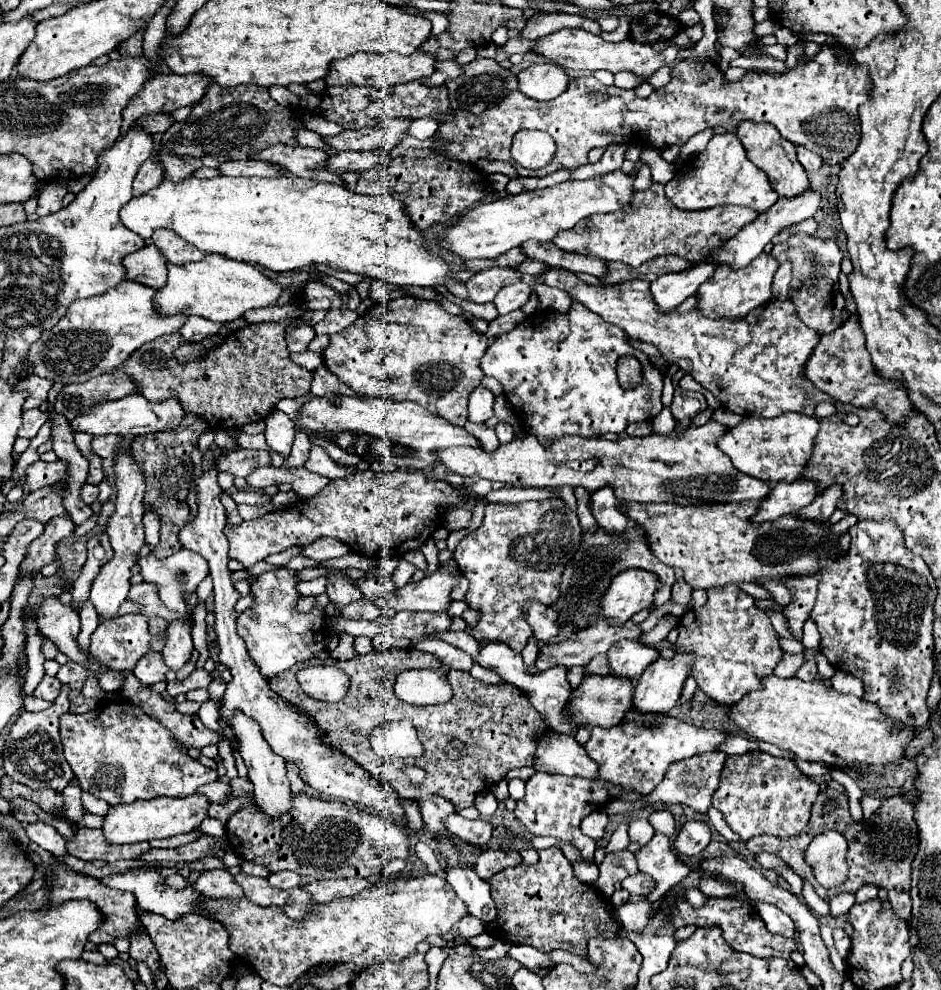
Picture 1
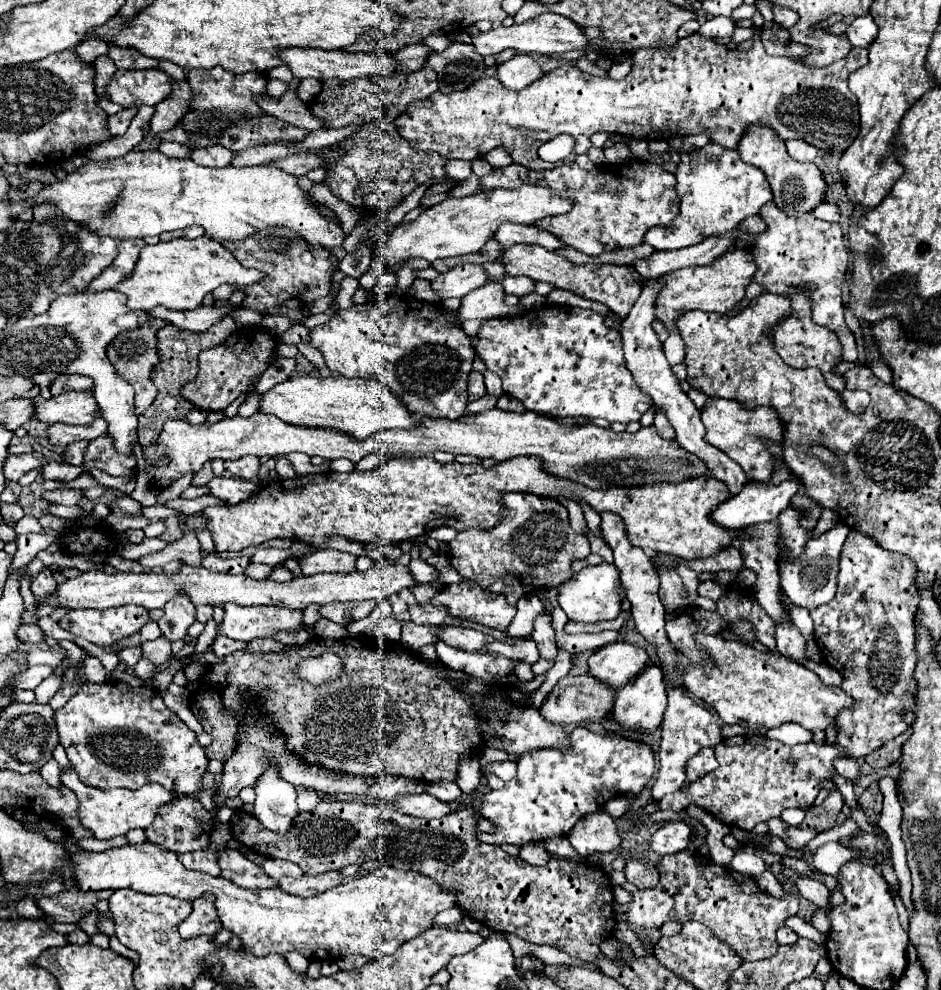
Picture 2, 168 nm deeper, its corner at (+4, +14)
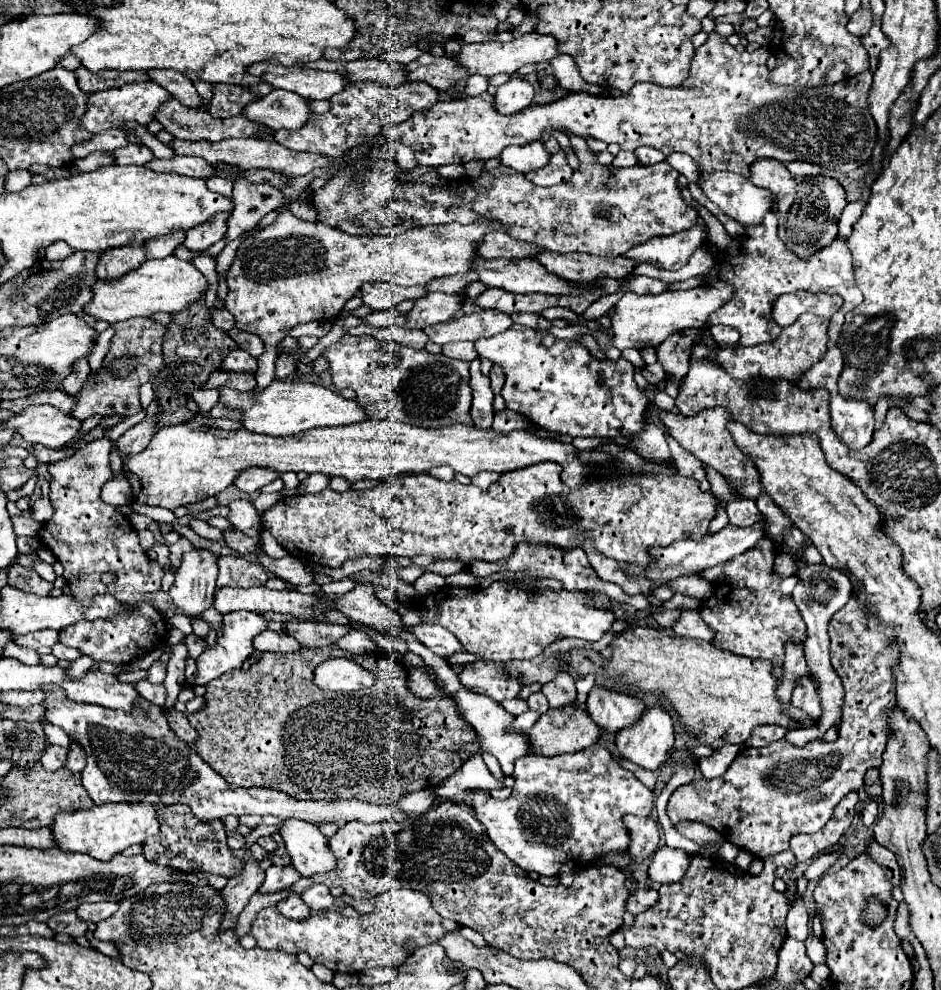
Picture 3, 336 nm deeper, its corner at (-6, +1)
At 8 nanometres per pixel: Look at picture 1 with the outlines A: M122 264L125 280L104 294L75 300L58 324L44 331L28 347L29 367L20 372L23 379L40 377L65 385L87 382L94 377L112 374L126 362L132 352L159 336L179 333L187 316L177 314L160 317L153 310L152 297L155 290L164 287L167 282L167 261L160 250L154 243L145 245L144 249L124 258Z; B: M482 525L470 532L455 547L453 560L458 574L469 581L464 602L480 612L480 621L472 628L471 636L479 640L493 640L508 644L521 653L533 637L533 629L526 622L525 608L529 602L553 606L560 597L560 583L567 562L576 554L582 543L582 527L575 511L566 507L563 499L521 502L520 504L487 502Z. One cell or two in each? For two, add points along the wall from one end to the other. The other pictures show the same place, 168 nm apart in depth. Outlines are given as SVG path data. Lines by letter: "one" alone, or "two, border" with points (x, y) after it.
A: two, border (125, 279), (137, 281), (154, 290)
B: one

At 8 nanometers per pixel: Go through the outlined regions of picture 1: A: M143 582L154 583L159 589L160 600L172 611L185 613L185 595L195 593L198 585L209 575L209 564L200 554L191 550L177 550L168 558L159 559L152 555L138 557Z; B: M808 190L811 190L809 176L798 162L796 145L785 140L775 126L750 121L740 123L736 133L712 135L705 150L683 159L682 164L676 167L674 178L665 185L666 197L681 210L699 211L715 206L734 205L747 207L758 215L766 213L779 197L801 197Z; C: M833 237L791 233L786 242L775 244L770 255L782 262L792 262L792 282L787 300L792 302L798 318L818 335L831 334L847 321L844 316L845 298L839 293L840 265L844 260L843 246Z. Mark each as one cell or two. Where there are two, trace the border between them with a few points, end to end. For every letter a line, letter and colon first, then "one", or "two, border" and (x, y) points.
A: one
B: two, border (735, 133), (745, 155), (765, 174), (770, 186), (779, 196)
C: one

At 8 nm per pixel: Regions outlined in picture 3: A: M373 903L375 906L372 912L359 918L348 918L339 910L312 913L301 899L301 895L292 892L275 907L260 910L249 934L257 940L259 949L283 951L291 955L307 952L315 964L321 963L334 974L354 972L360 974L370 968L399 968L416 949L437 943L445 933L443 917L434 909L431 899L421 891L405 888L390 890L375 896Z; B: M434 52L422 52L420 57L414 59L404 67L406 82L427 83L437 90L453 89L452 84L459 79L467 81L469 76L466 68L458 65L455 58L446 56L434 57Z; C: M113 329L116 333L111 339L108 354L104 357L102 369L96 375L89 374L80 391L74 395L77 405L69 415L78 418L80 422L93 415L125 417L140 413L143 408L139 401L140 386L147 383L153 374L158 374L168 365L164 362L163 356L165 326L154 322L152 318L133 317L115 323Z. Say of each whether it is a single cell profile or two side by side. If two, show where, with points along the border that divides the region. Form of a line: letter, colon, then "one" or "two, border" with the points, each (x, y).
A: two, border (276, 907), (283, 916), (290, 919), (305, 918), (312, 913)
B: one
C: one

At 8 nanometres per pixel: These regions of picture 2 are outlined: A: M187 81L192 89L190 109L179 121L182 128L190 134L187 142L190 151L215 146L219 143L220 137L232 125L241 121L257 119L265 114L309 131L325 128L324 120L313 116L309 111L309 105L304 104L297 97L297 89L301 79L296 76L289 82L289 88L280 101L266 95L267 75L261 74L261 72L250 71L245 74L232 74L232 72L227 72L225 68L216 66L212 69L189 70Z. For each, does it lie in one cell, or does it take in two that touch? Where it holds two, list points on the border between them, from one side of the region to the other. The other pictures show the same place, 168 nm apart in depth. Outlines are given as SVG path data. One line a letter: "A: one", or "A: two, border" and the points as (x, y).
A: two, border (265, 94), (263, 93), (256, 101), (266, 113)

